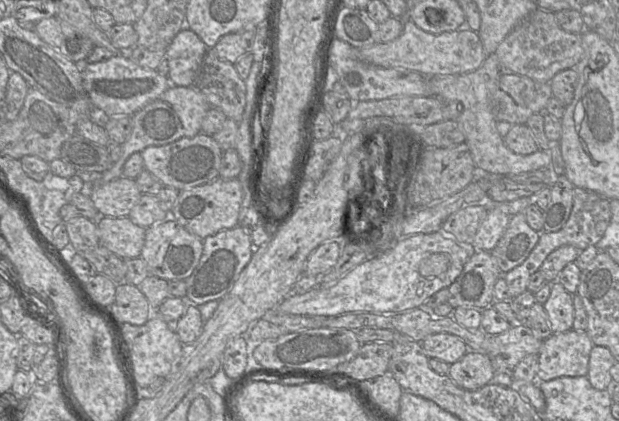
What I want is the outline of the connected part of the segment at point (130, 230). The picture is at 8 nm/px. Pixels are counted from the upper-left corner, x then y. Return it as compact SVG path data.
M99 216L94 221L101 245L122 259L140 257L146 228L134 224L129 217Z

